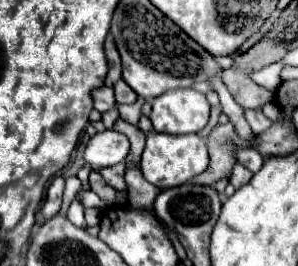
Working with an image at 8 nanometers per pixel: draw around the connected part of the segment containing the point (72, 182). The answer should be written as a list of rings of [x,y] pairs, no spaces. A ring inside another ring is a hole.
[[[77,176],[69,177],[66,179],[63,194],[63,203],[59,212],[61,216],[67,216],[67,210],[72,202],[72,198],[76,196],[76,193],[80,188],[81,182]]]

